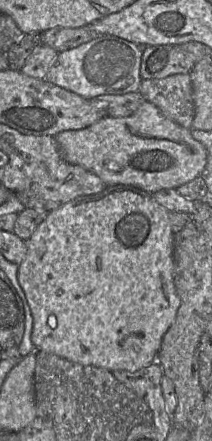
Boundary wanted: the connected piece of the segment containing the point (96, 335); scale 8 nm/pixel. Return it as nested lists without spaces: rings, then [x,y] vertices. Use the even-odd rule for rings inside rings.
[[[104,189],[98,194],[77,197],[50,211],[31,237],[25,241],[26,254],[18,265],[17,278],[33,318],[31,339],[35,350],[44,350],[72,362],[106,368],[109,371],[137,371],[158,361],[162,338],[174,322],[181,300],[174,283],[174,233],[170,225],[170,212],[157,203],[151,194],[153,193]]]

